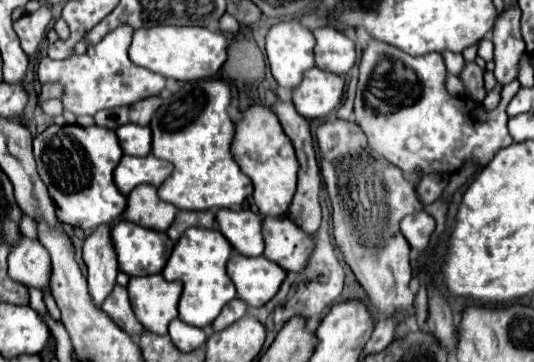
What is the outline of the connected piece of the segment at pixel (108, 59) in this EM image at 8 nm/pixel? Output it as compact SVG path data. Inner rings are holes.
M124 24L108 32L98 44L88 46L84 54L74 54L66 60L50 60L48 56L40 58L38 64L40 84L48 84L48 82L62 84L64 94L60 100L64 104L64 110L72 112L74 116L82 116L82 114L94 116L100 110L136 104L148 96L160 94L166 84L166 78L150 70L136 68L136 64L132 64L128 58L128 46L132 34L134 30Z

